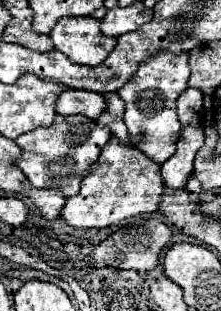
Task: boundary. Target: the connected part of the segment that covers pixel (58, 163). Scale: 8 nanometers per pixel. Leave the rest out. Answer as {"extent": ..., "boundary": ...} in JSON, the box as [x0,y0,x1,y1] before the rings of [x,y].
{"extent":[16,116,110,198],"boundary":[[[56,116],[54,124],[48,128],[36,128],[28,134],[16,138],[16,144],[22,148],[22,156],[16,160],[16,166],[26,174],[26,178],[36,188],[54,188],[64,192],[66,198],[78,194],[84,172],[98,160],[98,150],[110,140],[110,130],[96,126],[96,122],[86,122],[84,116]]]}

